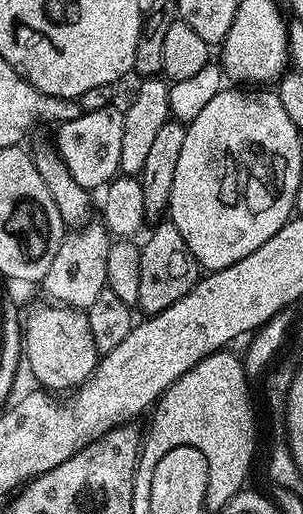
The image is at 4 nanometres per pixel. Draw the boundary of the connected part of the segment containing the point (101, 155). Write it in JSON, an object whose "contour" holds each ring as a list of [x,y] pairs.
{"contour":[[[113,104],[100,111],[82,113],[74,121],[64,121],[57,126],[56,148],[64,159],[72,179],[80,187],[91,191],[101,190],[120,173],[120,146],[124,143],[124,112]]]}

